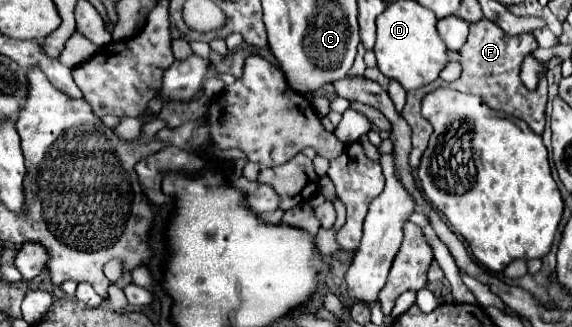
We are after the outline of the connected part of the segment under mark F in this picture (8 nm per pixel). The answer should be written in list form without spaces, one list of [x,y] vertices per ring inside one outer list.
[[[483,18],[471,24],[469,38],[465,46],[459,50],[463,74],[457,82],[447,84],[453,90],[465,94],[477,94],[495,110],[503,110],[515,118],[525,120],[533,132],[543,134],[545,130],[545,104],[547,104],[547,84],[541,84],[537,90],[527,90],[519,80],[519,68],[527,54],[537,48],[537,40],[531,32],[509,36],[495,22]]]

